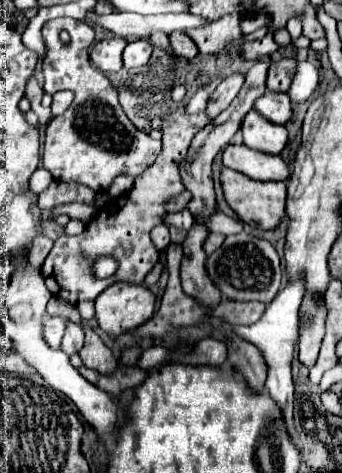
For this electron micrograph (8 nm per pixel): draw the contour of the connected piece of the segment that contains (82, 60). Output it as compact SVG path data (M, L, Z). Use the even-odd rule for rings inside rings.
M64 16L64 18L54 18L54 20L46 22L42 26L42 36L44 36L46 48L48 48L48 54L46 54L44 66L42 66L44 88L68 88L74 92L74 100L72 100L70 108L64 114L54 116L46 126L46 142L44 142L44 158L42 158L44 168L54 176L54 180L80 182L80 184L90 186L92 190L98 190L98 192L106 192L110 182L118 174L138 176L146 166L150 166L150 162L154 162L162 144L160 144L160 140L154 140L148 134L140 132L128 120L122 106L118 104L116 88L110 84L110 80L104 76L104 72L92 68L92 64L88 60L88 48L94 42L94 28L88 22L78 22L74 18ZM62 28L68 30L70 44L64 44L58 38Z

